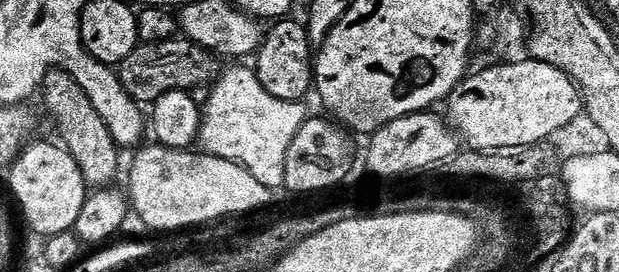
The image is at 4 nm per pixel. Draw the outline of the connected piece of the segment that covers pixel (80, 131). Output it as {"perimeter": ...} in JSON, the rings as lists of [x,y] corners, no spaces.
{"perimeter":[[[53,67],[44,77],[43,93],[44,105],[48,108],[49,115],[56,120],[56,129],[61,137],[59,140],[74,159],[74,163],[78,163],[78,171],[82,171],[84,182],[90,187],[111,186],[115,182],[112,180],[120,173],[122,150],[110,135],[102,115],[94,111],[94,103],[86,99],[86,91],[78,87],[76,80],[65,69]]]}

